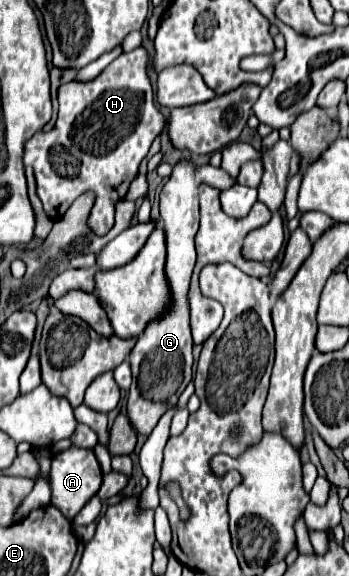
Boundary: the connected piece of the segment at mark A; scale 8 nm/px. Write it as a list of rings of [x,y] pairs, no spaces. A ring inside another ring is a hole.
[[[70,447],[52,457],[49,480],[51,503],[54,503],[64,513],[66,519],[72,521],[76,517],[76,513],[90,501],[90,497],[98,493],[100,483],[102,483],[102,471],[92,449]]]

